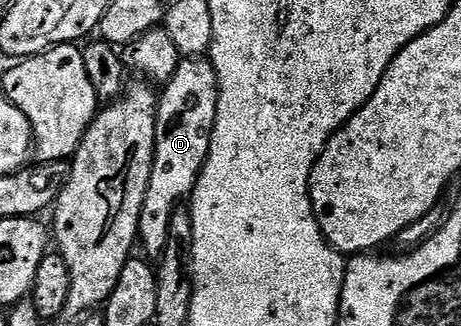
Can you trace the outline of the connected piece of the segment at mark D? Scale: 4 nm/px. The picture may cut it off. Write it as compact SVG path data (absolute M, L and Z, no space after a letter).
M180 59L177 70L168 84L162 85L155 109L155 157L145 202L139 215L138 243L151 258L162 256L169 242L169 222L188 199L209 154L211 131L217 118L219 79L210 59Z

